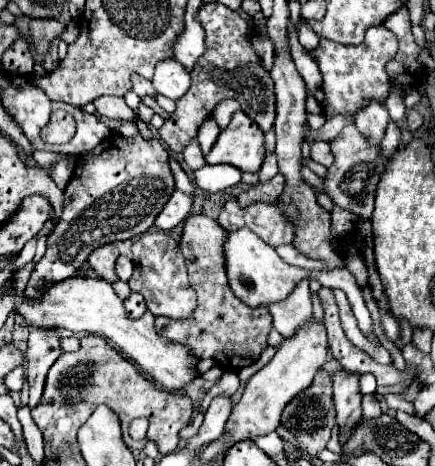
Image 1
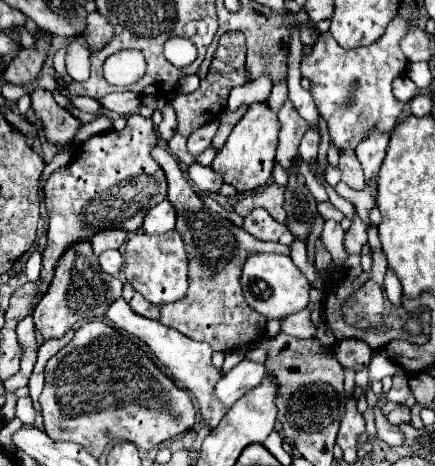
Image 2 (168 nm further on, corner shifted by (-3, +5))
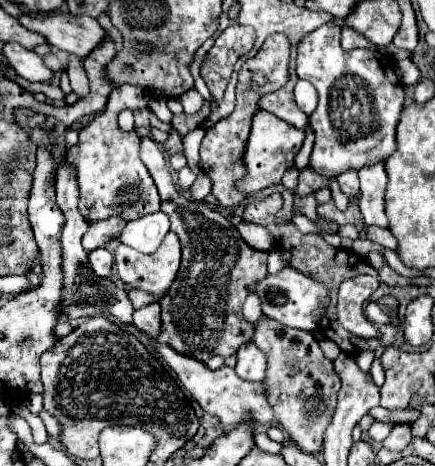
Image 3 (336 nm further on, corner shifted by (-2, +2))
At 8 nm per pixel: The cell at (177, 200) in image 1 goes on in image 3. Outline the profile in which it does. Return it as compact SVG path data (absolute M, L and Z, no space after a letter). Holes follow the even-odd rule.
M159 211L153 215L145 215L137 221L127 221L123 231L119 231L119 235L113 235L109 241L133 247L141 253L153 253L167 233L169 219L163 211Z

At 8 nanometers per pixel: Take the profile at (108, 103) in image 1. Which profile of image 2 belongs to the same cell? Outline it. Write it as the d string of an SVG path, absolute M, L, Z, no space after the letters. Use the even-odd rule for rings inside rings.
M70 96L70 100L72 100L72 104L74 104L78 110L82 110L82 112L102 114L102 110L104 110L104 106L102 106L98 100L94 100L94 98L82 98L82 96L72 98L72 96Z

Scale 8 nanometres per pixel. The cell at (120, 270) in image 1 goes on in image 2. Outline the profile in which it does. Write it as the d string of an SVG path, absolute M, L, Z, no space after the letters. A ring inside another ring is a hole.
M106 250L106 252L102 252L98 258L100 258L102 270L108 272L108 274L116 274L116 272L120 272L122 266L124 266L124 256L120 254L120 250Z

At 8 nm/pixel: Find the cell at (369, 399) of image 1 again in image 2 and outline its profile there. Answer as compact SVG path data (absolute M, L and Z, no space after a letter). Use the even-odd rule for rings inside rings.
M374 404L372 412L374 412L374 424L376 424L378 438L384 440L384 442L388 442L390 446L400 446L404 442L404 436L400 434L400 430L394 424L388 422L386 414L382 412L382 408L378 404Z

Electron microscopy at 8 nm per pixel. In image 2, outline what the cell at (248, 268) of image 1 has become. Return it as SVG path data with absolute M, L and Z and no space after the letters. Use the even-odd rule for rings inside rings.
M252 252L244 262L240 284L250 308L264 314L266 318L284 318L294 312L300 312L308 304L310 284L304 274L294 266L290 256Z

